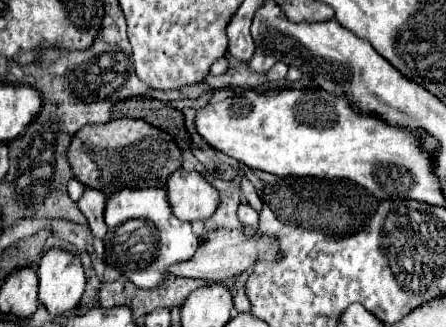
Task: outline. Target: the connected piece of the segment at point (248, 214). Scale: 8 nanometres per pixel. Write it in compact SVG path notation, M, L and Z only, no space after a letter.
M240 204L238 206L238 220L242 222L244 228L256 228L258 226L258 212L250 204Z

